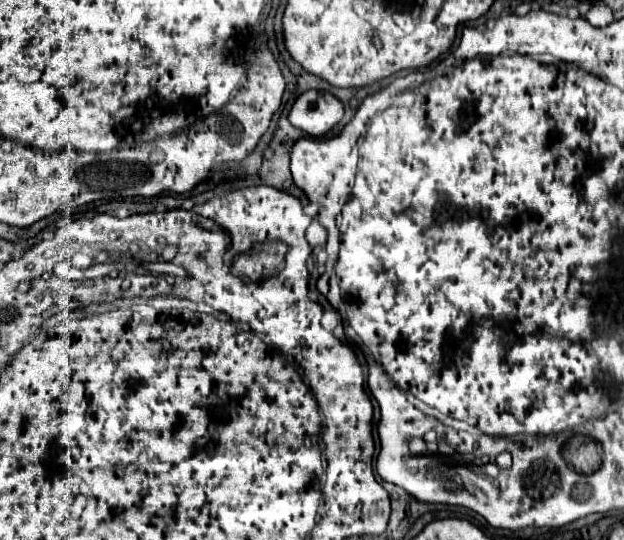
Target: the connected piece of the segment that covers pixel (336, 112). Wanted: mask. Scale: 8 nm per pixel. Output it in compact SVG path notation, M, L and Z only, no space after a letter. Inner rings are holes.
M305 91L289 111L289 123L309 135L325 135L343 117L343 103L329 91Z

